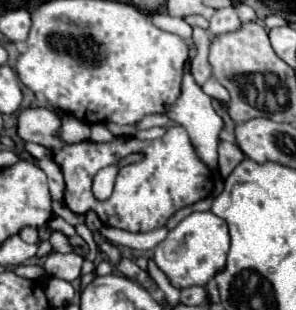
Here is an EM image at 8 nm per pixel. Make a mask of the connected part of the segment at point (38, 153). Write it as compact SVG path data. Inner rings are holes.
M31 142L25 143L25 150L35 159L44 159L52 155L52 149Z

